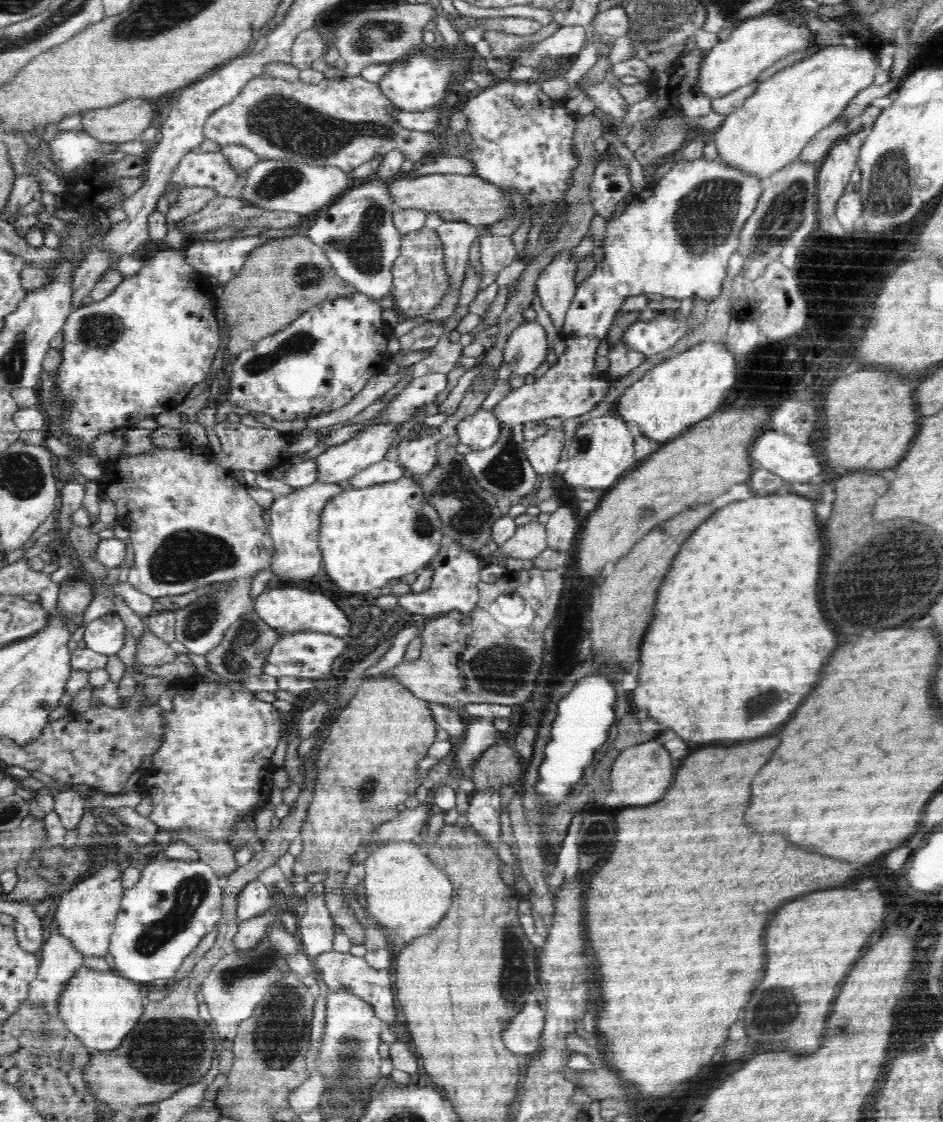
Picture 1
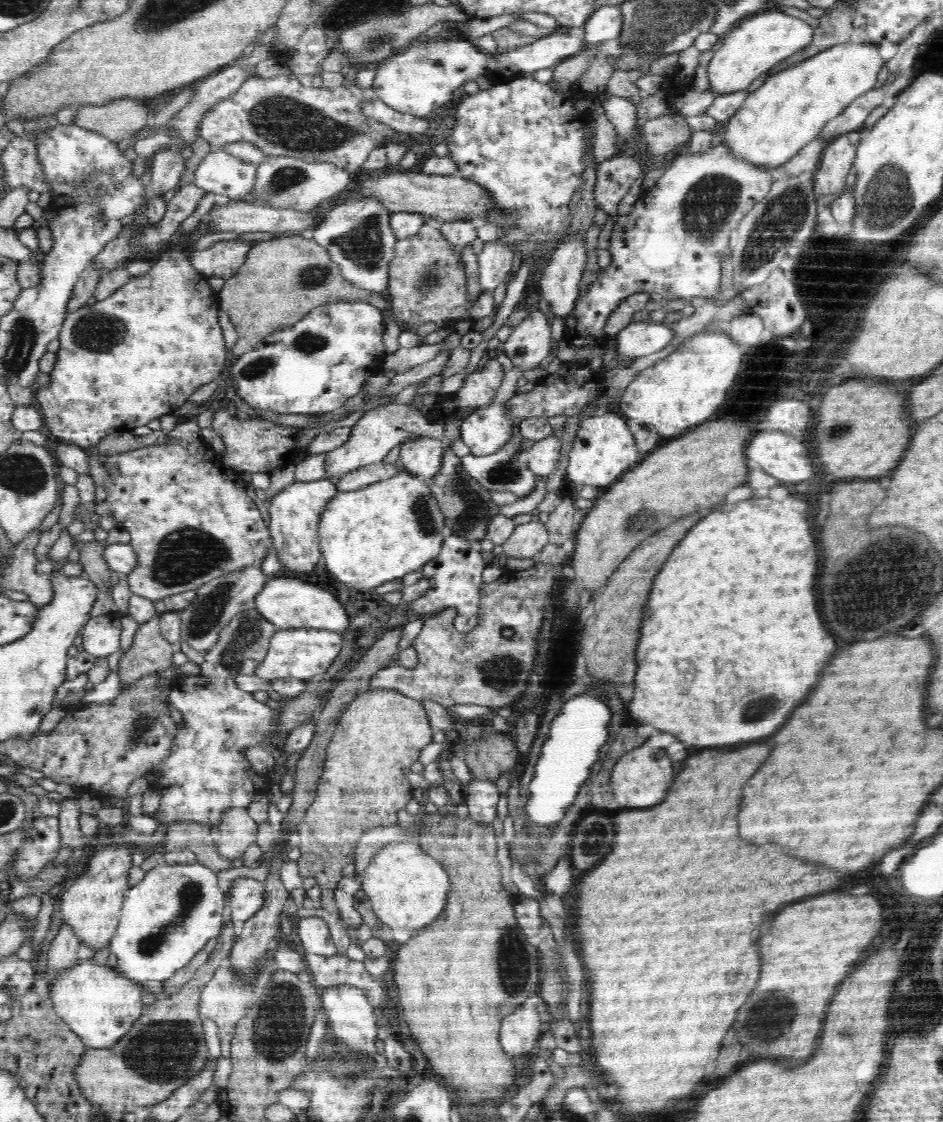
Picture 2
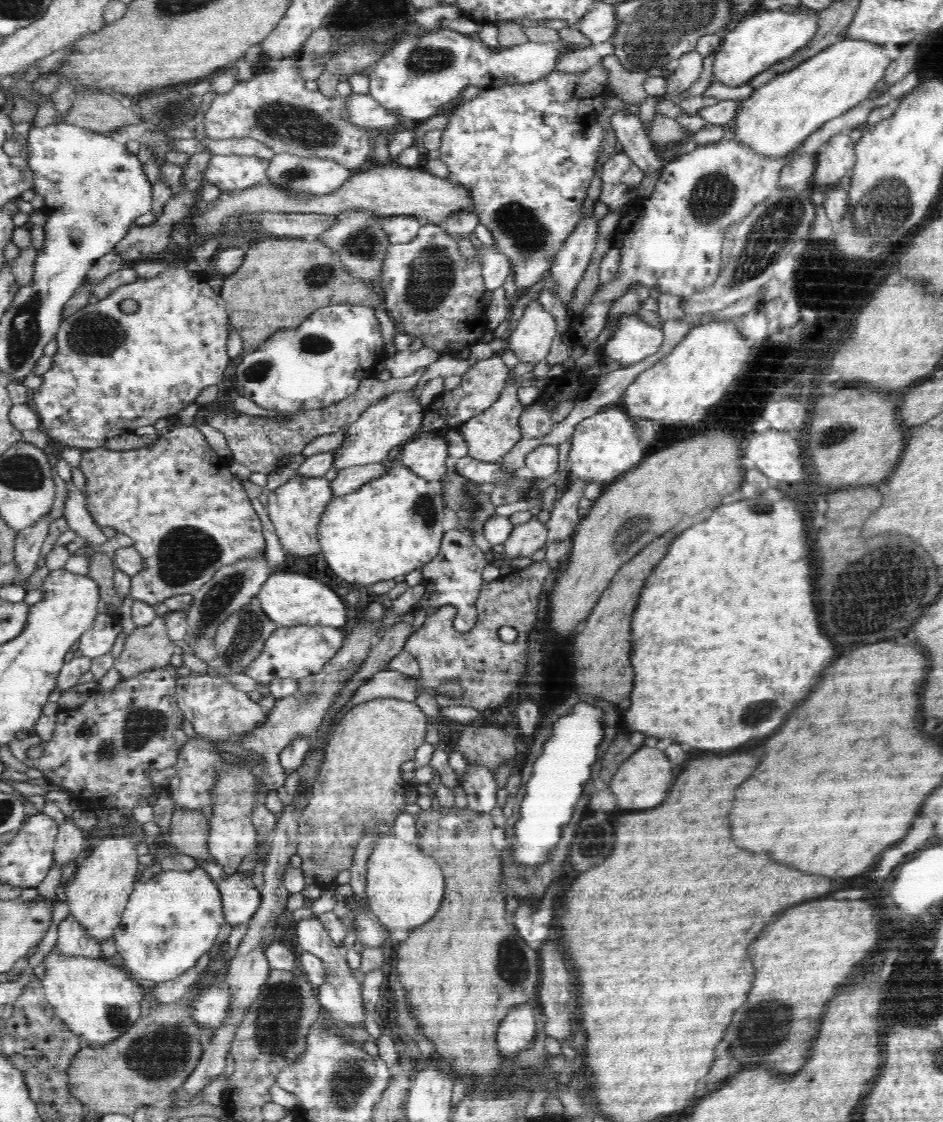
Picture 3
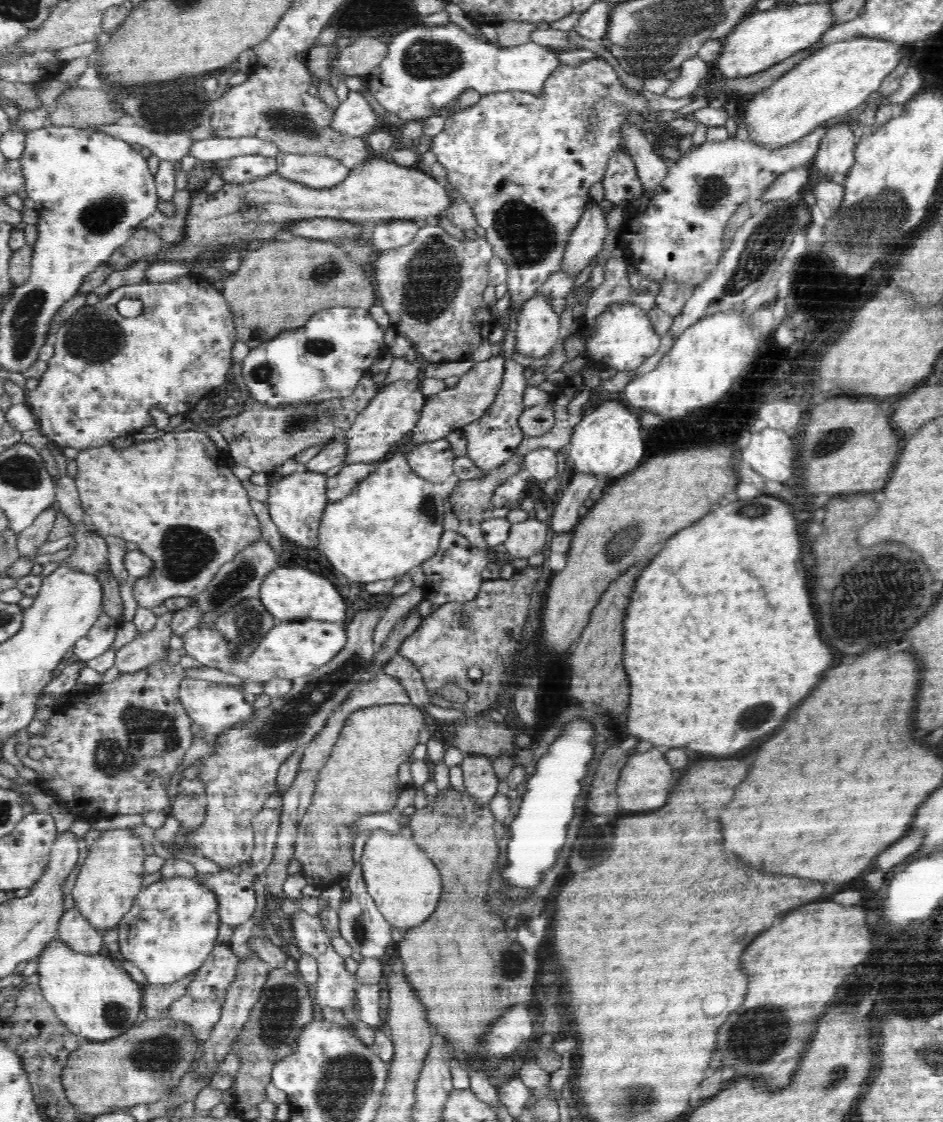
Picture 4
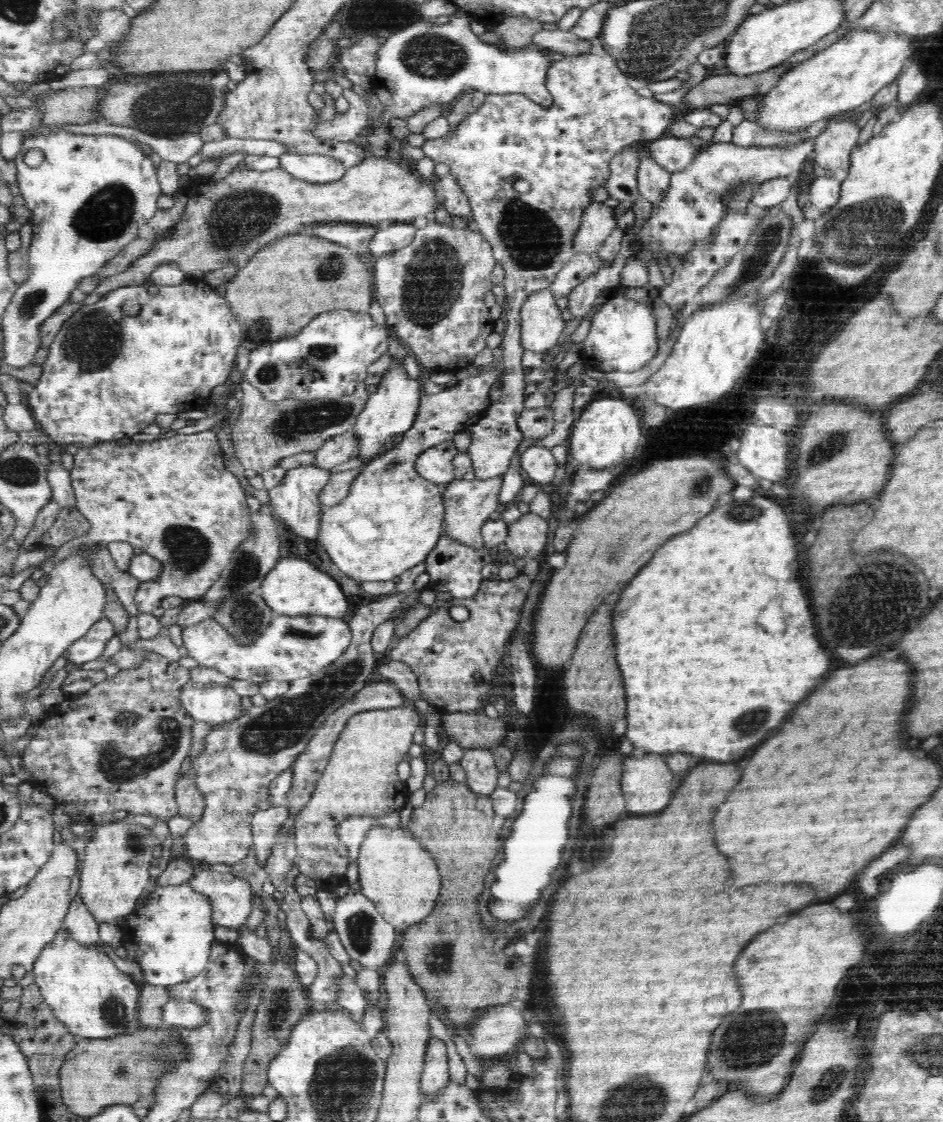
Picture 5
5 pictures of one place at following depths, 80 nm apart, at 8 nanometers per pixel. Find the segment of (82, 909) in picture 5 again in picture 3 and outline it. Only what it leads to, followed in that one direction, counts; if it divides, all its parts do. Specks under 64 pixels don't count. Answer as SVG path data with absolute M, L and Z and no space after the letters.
M67 915L58 924L57 933L58 939L54 952L59 952L63 956L101 958L101 942L88 935L88 931L72 915Z

